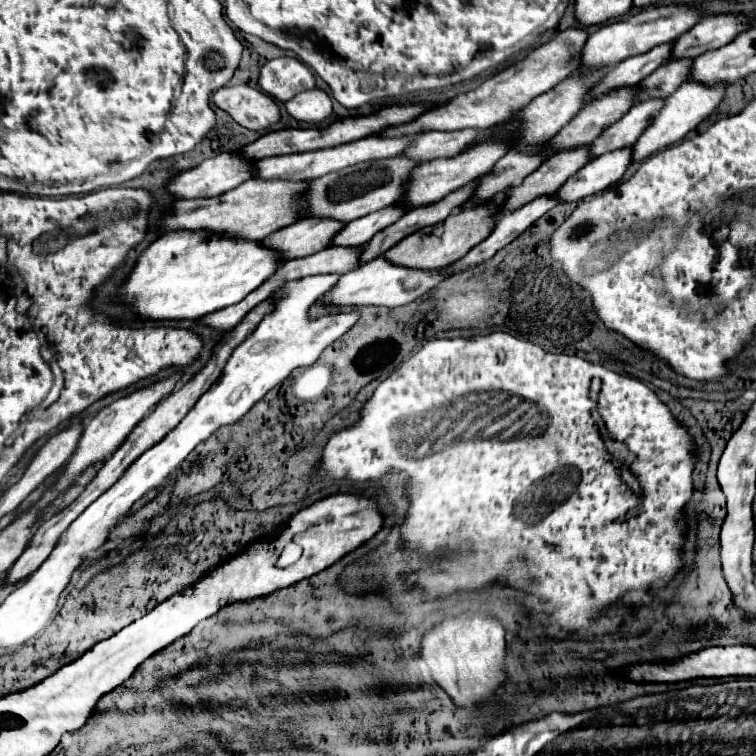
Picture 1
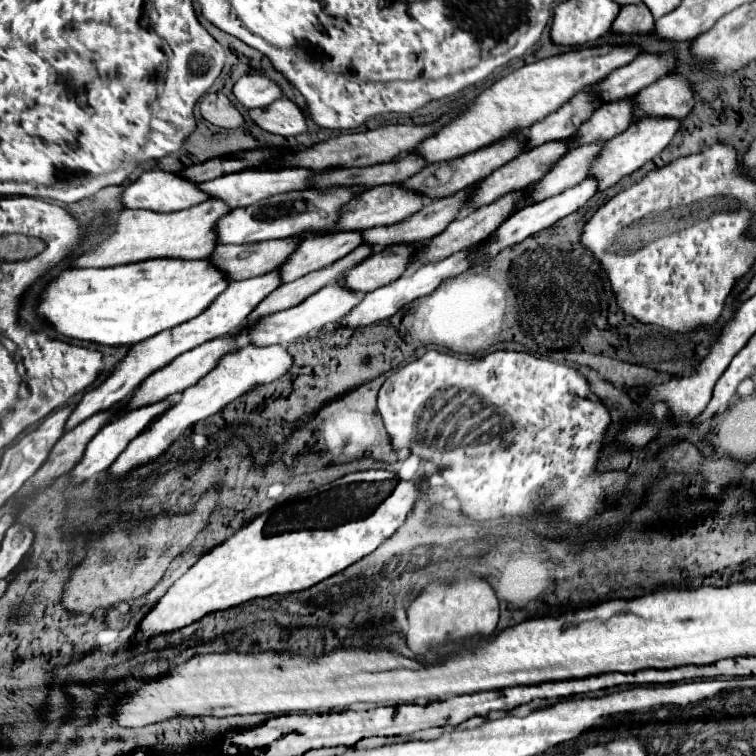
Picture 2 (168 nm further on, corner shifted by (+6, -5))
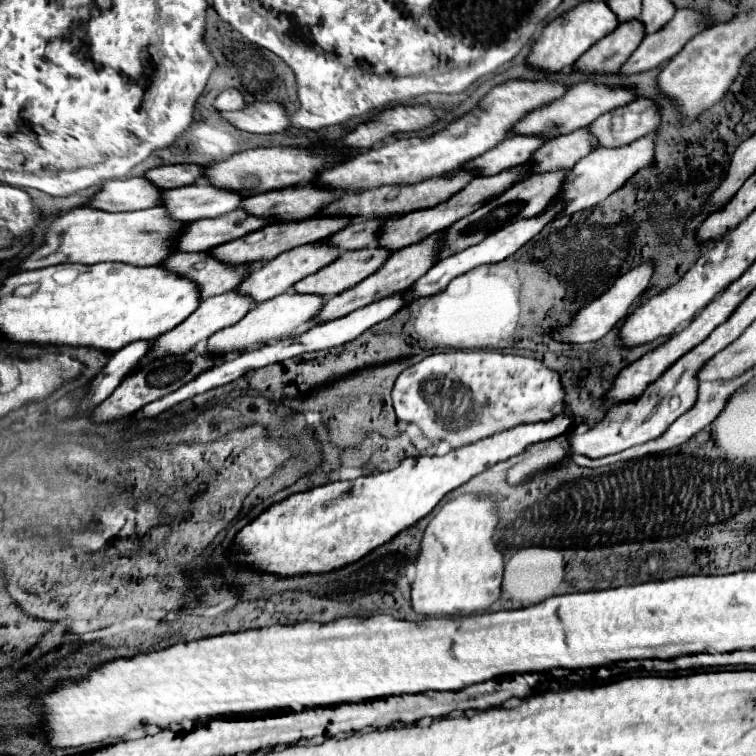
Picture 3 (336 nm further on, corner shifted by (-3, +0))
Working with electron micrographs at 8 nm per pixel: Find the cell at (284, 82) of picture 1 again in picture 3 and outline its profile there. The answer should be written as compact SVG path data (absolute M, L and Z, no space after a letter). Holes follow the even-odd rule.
M226 89L214 101L214 107L220 111L238 111L244 107L244 93L238 89Z

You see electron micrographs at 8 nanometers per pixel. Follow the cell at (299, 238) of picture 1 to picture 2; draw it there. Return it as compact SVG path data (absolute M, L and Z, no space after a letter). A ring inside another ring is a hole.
M299 238L267 240L261 244L231 244L219 246L207 260L215 262L215 268L227 272L227 280L247 280L263 276L281 266L281 262L299 246Z

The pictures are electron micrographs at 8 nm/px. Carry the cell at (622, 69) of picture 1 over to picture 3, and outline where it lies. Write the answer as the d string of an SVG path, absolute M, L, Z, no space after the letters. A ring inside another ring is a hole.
M514 135L512 139L500 143L500 147L486 151L480 159L472 159L472 163L464 167L478 169L480 175L494 175L496 171L504 171L516 163L526 163L544 143L548 143L544 135Z

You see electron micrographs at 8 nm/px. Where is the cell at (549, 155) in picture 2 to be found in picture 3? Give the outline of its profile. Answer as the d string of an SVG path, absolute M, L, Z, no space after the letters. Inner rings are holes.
M526 161L524 165L516 165L516 167L510 167L506 171L500 171L496 175L490 175L490 177L476 177L472 183L468 183L468 187L464 187L462 191L458 191L456 195L452 195L448 201L436 205L436 207L428 207L428 209L420 209L420 211L412 211L412 213L406 213L404 217L400 219L394 219L392 223L386 223L382 227L382 239L378 241L380 247L388 247L390 251L398 251L406 245L412 245L412 243L418 243L420 239L424 239L426 235L432 235L436 231L442 231L444 227L450 227L452 223L460 221L462 217L474 213L476 209L480 209L484 203L488 203L490 199L502 195L504 191L508 191L512 185L524 181L526 177L532 175L532 169L534 169L534 163L532 161Z

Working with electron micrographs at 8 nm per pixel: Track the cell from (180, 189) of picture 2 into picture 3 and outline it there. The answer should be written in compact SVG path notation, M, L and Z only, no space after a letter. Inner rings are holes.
M130 177L104 183L102 191L86 205L100 207L104 211L138 211L160 205L162 193L164 189L156 187L150 179Z

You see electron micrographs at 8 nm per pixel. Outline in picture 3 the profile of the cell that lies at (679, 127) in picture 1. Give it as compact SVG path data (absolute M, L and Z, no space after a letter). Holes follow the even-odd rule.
M656 131L636 139L634 143L622 145L622 147L600 147L590 151L584 159L580 159L572 171L568 173L564 191L558 199L568 199L568 211L564 215L572 215L576 211L582 211L586 207L594 207L604 197L608 197L612 191L616 191L620 185L626 183L628 177L632 177L636 171L648 167L654 161L654 149L656 149Z

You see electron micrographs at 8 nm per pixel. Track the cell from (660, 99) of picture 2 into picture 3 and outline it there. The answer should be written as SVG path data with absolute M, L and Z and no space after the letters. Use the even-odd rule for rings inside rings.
M638 97L624 107L600 115L590 127L598 139L598 145L620 147L654 131L660 125L660 115L662 111L656 101Z

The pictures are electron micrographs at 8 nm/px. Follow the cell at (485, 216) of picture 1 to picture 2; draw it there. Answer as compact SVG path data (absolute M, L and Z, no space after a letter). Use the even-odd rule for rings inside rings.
M395 244L385 248L379 254L371 254L363 264L357 264L343 276L343 286L351 292L371 292L381 288L393 280L397 280L409 266L413 258L415 246L409 244Z

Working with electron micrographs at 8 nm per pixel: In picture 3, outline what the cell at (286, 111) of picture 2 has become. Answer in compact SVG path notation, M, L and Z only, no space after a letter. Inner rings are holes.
M250 103L240 111L224 113L226 121L248 133L282 133L292 125L284 103Z

